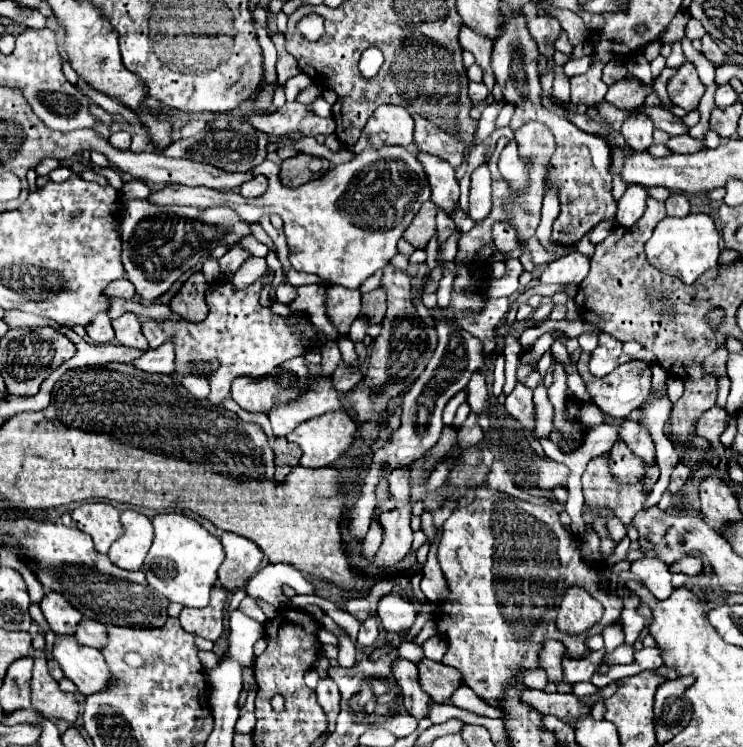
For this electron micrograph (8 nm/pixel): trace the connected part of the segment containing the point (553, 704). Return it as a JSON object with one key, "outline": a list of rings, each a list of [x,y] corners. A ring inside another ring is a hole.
{"outline":[[[522,690],[520,694],[522,702],[528,702],[534,710],[540,714],[554,714],[566,724],[574,724],[578,718],[588,714],[588,708],[580,702],[576,694],[546,694],[542,690]]]}

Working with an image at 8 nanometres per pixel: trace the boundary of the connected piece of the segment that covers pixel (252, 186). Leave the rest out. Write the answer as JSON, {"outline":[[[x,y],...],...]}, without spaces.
{"outline":[[[256,176],[256,178],[252,178],[250,182],[242,184],[240,194],[246,196],[246,198],[258,198],[260,194],[264,194],[266,188],[268,188],[268,178],[266,178],[266,176]]]}

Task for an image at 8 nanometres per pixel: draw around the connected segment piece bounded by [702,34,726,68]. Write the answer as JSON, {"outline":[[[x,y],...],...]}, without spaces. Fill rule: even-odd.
{"outline":[[[708,34],[702,38],[702,54],[714,64],[714,68],[720,68],[726,62],[726,54],[720,50],[720,46]]]}

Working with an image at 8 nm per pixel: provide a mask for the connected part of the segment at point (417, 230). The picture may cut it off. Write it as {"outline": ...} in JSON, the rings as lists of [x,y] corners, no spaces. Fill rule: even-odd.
{"outline":[[[426,202],[422,210],[416,214],[408,230],[404,232],[404,240],[408,240],[414,248],[426,248],[430,238],[436,234],[436,206]]]}

